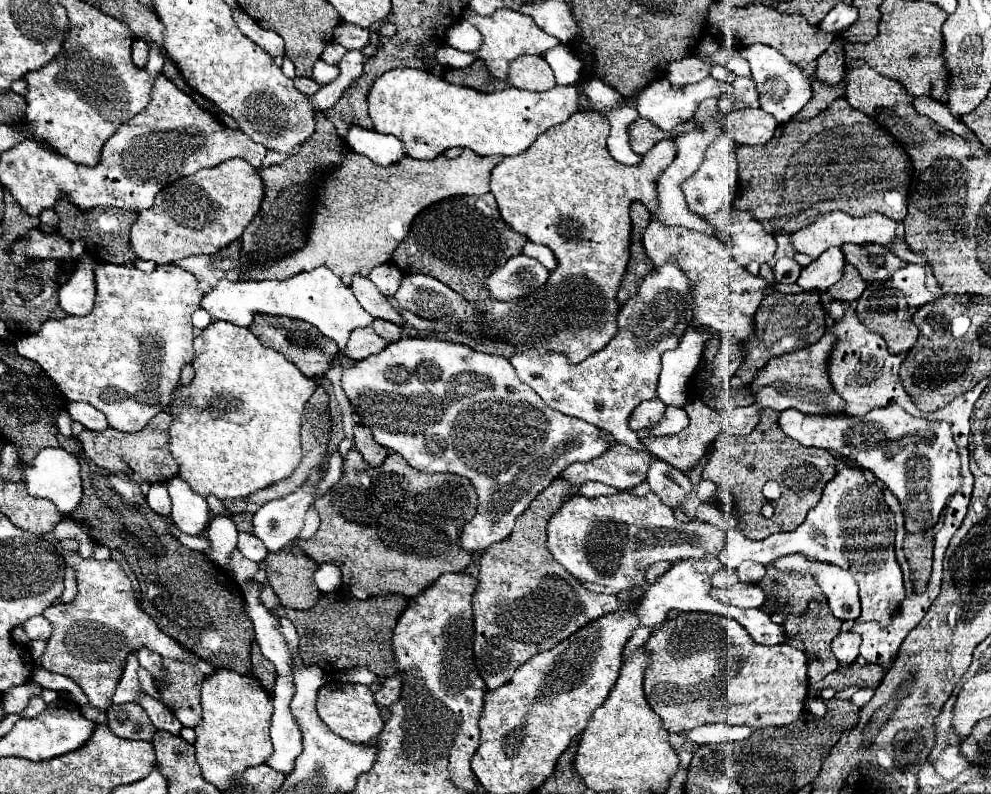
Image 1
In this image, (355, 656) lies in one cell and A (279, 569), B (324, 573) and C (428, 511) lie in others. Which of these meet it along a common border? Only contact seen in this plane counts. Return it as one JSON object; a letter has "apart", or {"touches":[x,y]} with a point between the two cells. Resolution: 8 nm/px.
{"A":{"touches":[299,608]},"B":{"touches":[330,592]},"C":{"touches":[373,596]}}

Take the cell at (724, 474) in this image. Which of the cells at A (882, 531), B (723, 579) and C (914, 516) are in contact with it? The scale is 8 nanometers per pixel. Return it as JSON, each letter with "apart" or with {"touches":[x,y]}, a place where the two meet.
{"A":{"touches":[781,531]},"B":"apart","C":{"touches":[800,442]}}

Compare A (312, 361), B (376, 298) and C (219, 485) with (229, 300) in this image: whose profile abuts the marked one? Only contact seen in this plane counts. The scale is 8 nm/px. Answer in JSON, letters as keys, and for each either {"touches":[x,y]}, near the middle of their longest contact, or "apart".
{"A":{"touches":[302,320]},"B":{"touches":[360,303]},"C":{"touches":[233,324]}}

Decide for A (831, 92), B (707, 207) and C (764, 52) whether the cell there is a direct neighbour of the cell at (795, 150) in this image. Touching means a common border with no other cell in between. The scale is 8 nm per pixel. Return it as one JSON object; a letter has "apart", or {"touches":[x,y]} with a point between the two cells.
{"A":{"touches":[820,111]},"B":{"touches":[738,180]},"C":{"touches":[786,123]}}

